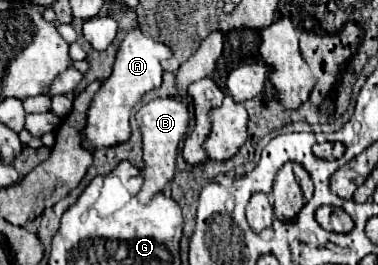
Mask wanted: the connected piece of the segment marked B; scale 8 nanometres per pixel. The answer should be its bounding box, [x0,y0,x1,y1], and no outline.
[136,99,188,203]

